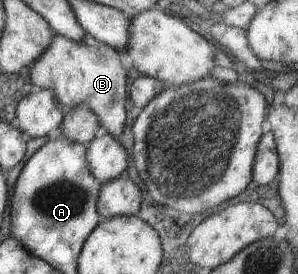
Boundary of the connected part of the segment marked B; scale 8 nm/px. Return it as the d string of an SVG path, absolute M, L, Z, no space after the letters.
M54 33L44 52L31 64L29 75L32 86L51 90L62 106L86 105L98 117L99 126L118 140L126 120L127 84L115 48L94 40L88 33L77 41Z

